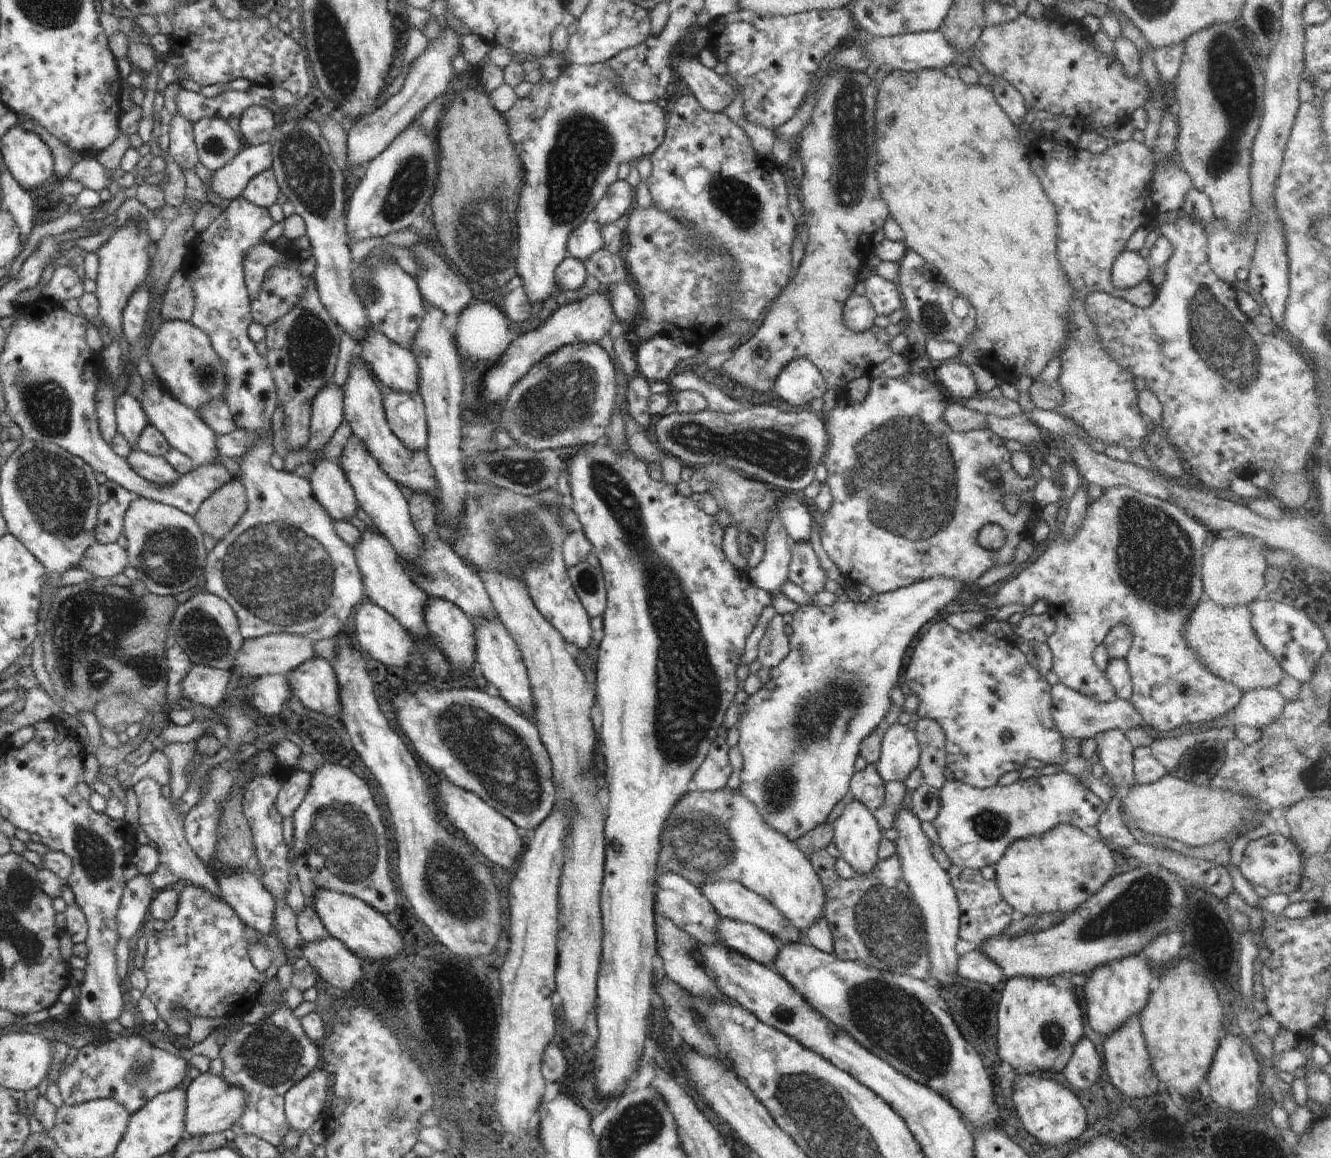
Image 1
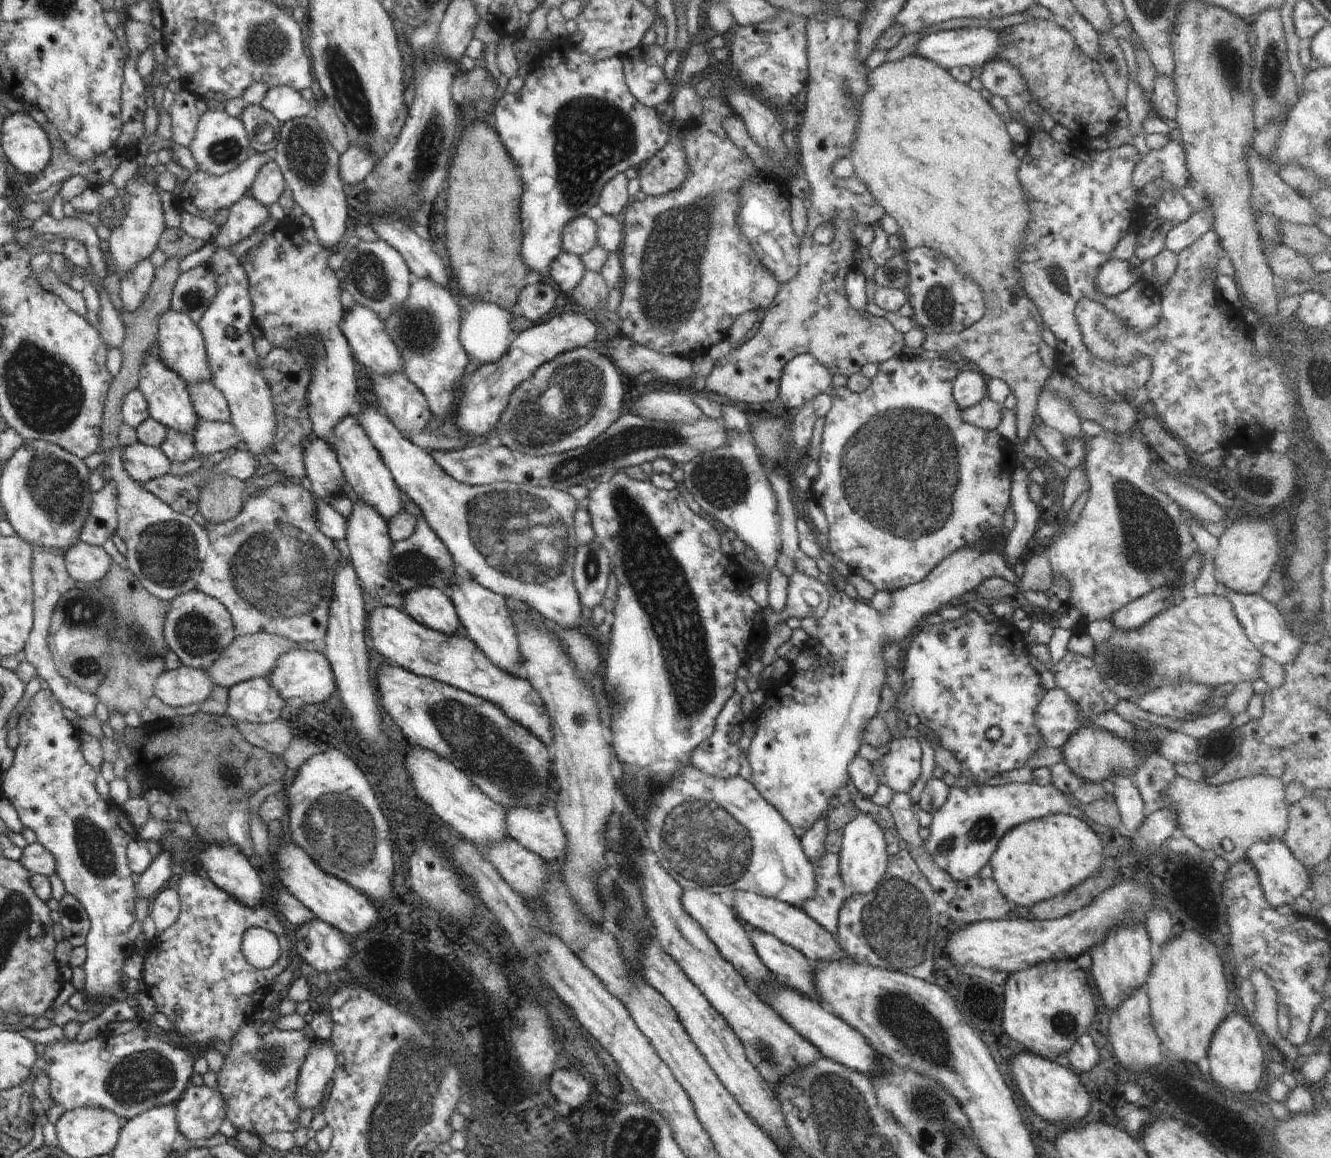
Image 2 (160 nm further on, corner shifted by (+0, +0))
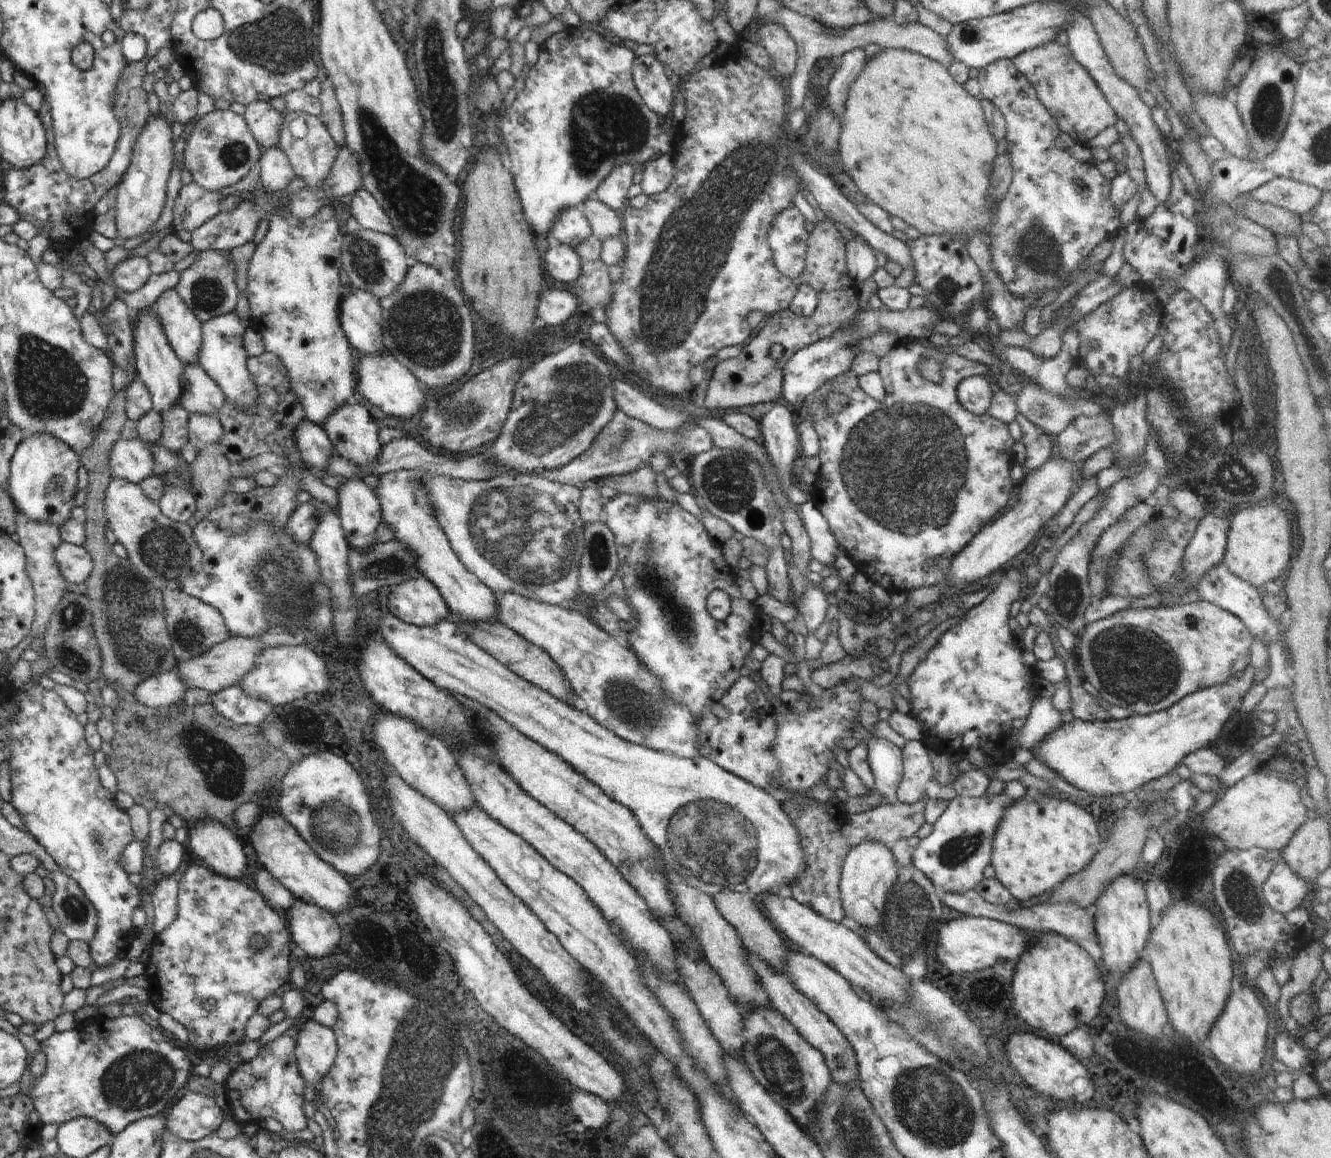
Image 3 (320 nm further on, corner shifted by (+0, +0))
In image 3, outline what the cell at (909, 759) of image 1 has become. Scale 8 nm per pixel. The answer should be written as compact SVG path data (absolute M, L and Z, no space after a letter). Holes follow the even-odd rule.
M923 740L908 741L902 751L903 775L898 790L898 801L913 805L926 795L924 784L934 778L934 771L928 757L928 747Z

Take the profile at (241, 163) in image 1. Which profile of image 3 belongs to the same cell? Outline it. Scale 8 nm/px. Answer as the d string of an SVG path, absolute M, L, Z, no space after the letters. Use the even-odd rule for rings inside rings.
M194 182L180 189L173 205L172 232L192 232L220 213L219 192L207 191Z

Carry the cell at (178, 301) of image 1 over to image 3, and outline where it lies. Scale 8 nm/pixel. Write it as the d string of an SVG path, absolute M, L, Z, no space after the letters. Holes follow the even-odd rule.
M210 249L197 253L190 267L180 273L179 282L174 289L190 307L190 310L195 312L196 318L201 323L235 310L239 291L235 283L234 266L231 254L228 256L225 251Z

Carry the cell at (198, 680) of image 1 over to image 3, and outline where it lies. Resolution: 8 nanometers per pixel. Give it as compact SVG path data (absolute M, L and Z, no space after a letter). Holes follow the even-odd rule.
M172 670L143 680L131 693L140 704L158 710L182 702L188 688Z

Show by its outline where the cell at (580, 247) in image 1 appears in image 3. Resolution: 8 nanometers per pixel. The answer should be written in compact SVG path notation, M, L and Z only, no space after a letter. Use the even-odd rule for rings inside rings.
M578 207L562 209L555 218L550 230L551 238L562 244L575 247L593 233L589 220L578 210Z

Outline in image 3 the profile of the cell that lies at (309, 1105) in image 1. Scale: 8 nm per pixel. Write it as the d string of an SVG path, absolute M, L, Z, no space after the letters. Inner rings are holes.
M314 1019L294 1034L297 1042L295 1057L305 1084L321 1082L334 1064L338 1052L334 1031Z

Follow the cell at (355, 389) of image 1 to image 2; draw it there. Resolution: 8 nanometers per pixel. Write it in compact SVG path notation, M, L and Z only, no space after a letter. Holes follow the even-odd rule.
M356 404L352 413L357 415L355 411L359 412L355 417L382 455L396 484L406 498L418 505L426 522L446 545L457 565L463 566L480 586L505 598L523 602L531 609L537 610L544 618L555 622L556 626L578 628L582 606L573 579L573 564L577 551L575 512L578 501L568 491L530 484L517 485L508 481L478 486L462 484L446 474L426 449L407 439L381 410Z

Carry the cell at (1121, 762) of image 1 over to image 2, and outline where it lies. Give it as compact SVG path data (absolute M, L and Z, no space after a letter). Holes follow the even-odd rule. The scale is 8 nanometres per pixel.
M1118 775L1110 781L1116 785L1113 794L1116 796L1115 803L1118 805L1122 822L1129 834L1134 835L1143 826L1147 817L1140 791L1135 787L1132 777Z

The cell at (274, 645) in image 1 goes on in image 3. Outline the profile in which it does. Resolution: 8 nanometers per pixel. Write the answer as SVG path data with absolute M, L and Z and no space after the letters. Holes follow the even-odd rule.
M228 637L194 658L178 661L173 670L188 687L203 688L211 695L223 688L238 685L240 679L255 665L255 658L266 649L260 641L250 637Z

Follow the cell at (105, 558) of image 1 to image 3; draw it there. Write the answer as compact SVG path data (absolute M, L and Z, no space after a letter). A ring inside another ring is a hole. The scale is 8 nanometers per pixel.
M62 541L54 549L54 558L64 580L70 584L84 583L93 569L92 557L82 545Z

